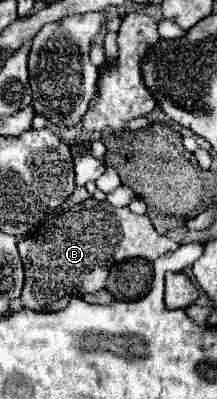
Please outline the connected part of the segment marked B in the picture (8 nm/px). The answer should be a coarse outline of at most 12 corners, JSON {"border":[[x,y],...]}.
{"border":[[88,198],[18,242],[22,306],[62,310],[114,262],[176,248]]}

